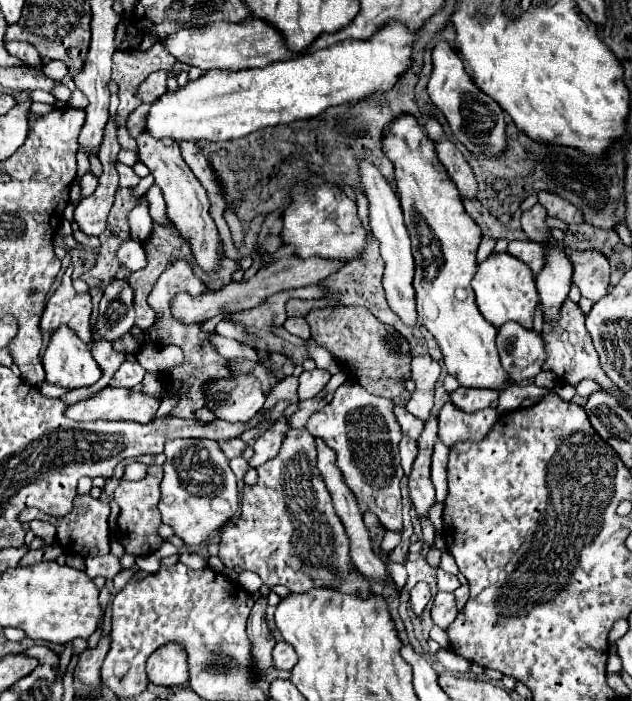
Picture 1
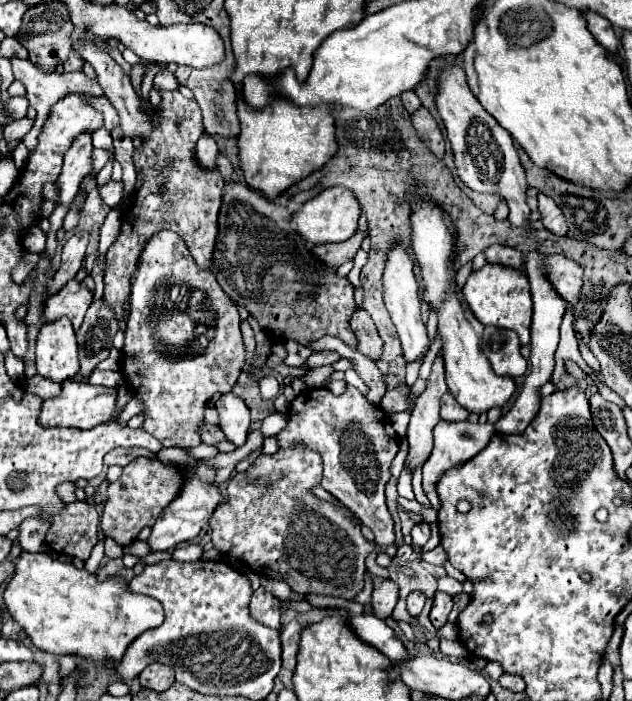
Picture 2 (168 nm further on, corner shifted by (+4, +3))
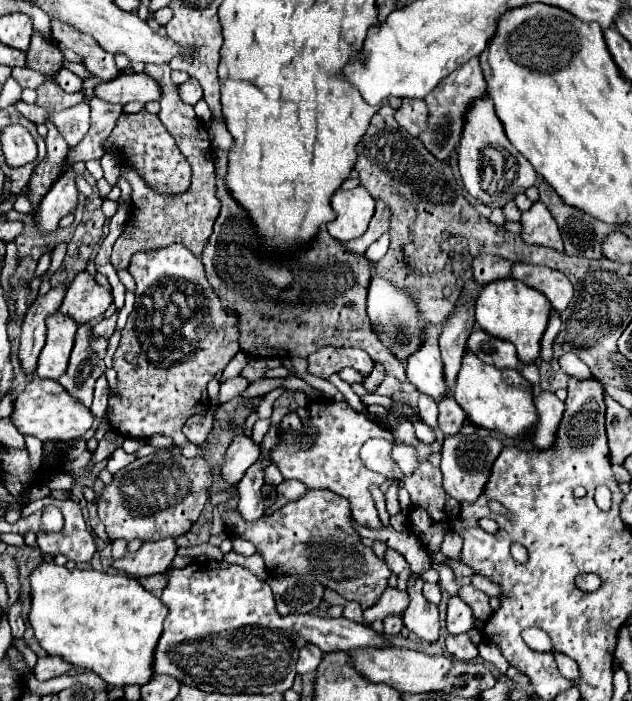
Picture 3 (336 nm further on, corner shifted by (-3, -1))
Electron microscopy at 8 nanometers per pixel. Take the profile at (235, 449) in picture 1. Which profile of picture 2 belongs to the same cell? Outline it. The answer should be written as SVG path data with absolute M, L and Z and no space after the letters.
M206 422L200 426L200 436L202 436L202 442L210 446L218 446L220 442L226 440L226 436L222 436L222 430L218 426L210 426Z

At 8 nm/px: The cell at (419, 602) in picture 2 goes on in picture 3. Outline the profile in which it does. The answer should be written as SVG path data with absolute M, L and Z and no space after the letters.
M411 574L407 592L411 596L411 604L403 616L405 626L409 632L415 632L425 642L437 642L439 640L439 610L435 604L427 602L421 594L423 580L417 574Z

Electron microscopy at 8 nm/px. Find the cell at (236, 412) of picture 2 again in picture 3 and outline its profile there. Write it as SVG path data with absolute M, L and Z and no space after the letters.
M245 436L233 438L233 442L225 452L225 462L219 468L219 474L225 482L237 484L257 458L259 458L259 446L251 438Z

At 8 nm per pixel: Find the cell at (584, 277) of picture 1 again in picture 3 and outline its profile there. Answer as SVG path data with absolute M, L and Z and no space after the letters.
M515 264L511 268L511 276L545 294L557 312L563 312L573 298L571 282L557 270L533 264Z

